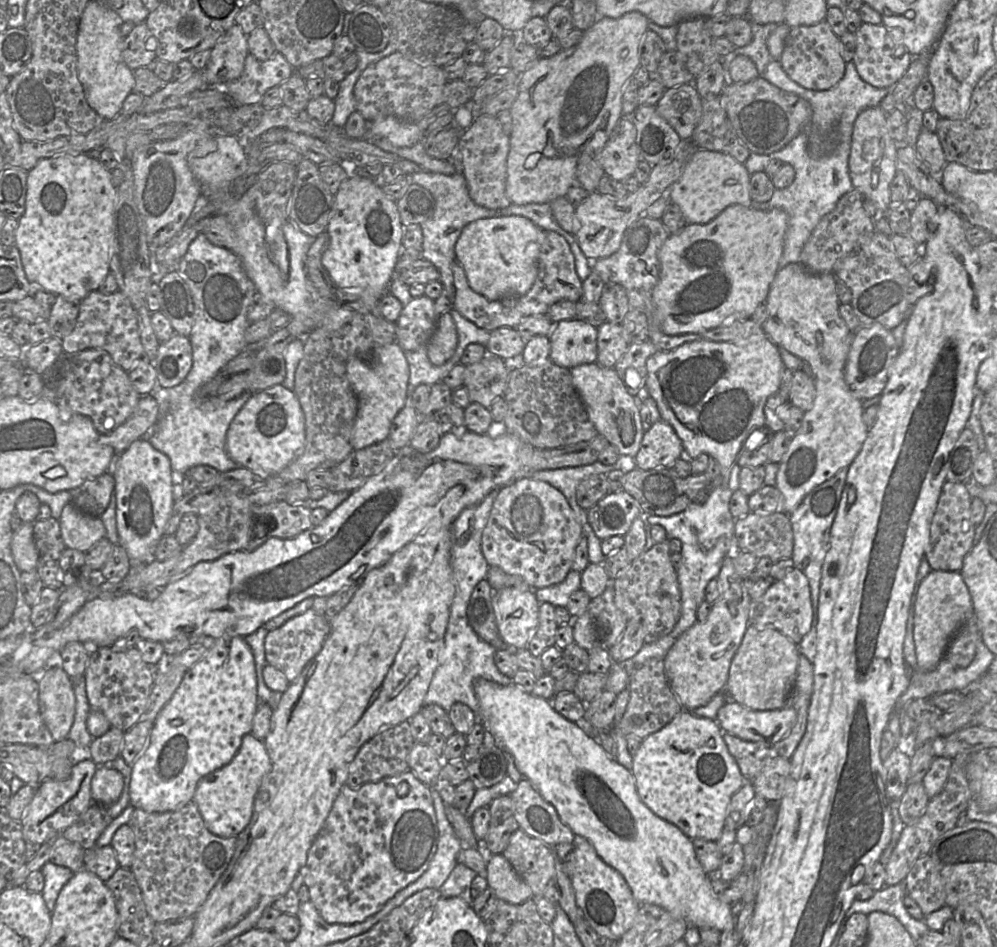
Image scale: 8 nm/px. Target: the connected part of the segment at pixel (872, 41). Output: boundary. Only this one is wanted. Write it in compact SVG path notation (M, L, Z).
M863 23L855 32L856 51L853 62L859 76L876 88L890 88L903 77L911 63L912 55L905 52L900 57L895 57L895 44L891 33L883 24L875 25Z

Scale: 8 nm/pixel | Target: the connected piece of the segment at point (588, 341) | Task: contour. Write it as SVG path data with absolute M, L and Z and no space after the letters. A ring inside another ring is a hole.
M578 319L555 323L550 335L550 359L557 365L573 367L597 361L597 328Z

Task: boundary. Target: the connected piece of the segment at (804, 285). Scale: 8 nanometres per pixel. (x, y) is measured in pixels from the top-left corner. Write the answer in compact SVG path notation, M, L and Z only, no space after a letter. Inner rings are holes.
M792 263L777 272L765 301L768 317L762 328L778 346L811 365L814 375L815 398L810 410L804 411L802 424L791 438L776 475L776 487L783 496L782 510L791 514L805 496L816 486L832 478L839 470L849 467L860 452L869 427L863 421L862 400L849 390L844 377L847 355L853 339L839 313L840 301L836 292L837 279L833 273L817 274L801 263Z

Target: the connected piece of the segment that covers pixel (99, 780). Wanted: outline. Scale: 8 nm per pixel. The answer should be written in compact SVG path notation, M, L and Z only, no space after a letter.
M99 766L91 781L93 802L109 806L117 802L124 787L123 775L114 768Z

